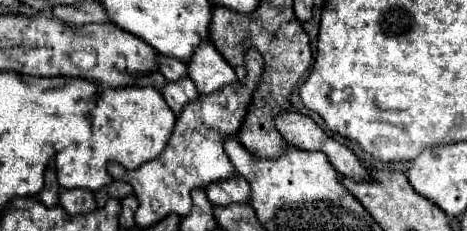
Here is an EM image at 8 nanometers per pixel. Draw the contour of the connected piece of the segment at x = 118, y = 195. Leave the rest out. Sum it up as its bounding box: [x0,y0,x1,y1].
[96,180,132,208]

